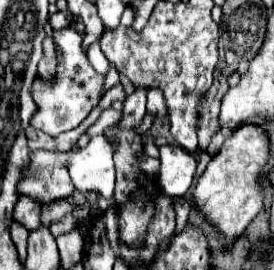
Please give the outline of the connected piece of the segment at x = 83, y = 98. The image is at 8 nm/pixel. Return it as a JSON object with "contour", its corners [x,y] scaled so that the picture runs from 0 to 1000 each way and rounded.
{"contour":[[[237,96],[223,111],[193,111],[193,156],[223,207],[208,215],[208,259],[193,274],[186,311],[157,311],[157,296],[135,281],[120,304],[120,378],[135,378],[135,422],[113,437],[113,467],[135,481],[157,481],[179,504],[215,504],[223,489],[281,474],[325,415],[354,393],[361,348],[376,333],[376,281],[361,281],[339,252],[318,244],[288,252],[288,156],[281,156],[281,111],[266,96]]]}

